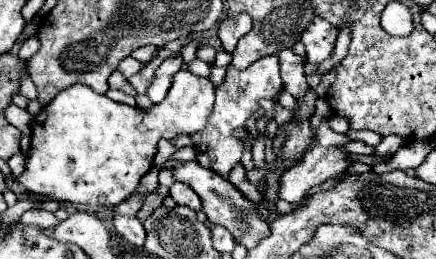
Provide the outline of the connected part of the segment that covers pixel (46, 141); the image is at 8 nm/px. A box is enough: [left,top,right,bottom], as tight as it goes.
[17,69,215,207]

